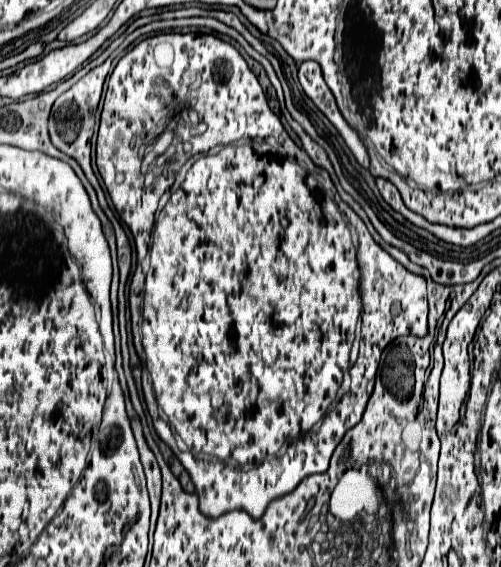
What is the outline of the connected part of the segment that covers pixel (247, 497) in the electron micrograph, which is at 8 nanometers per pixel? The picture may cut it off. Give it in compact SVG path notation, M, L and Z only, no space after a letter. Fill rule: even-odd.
M160 33L160 35L154 35L154 37L148 37L148 39L144 39L144 41L140 41L140 43L138 43L138 45L136 45L136 47L134 47L134 49L132 49L132 51L128 51L128 53L126 53L126 55L124 55L124 57L122 57L122 59L120 59L120 61L118 61L118 65L116 65L116 67L114 67L114 73L112 73L112 75L110 75L110 81L108 81L108 91L106 91L106 97L104 97L104 107L102 107L102 117L100 117L100 131L98 131L98 147L96 147L96 165L98 165L98 171L100 171L100 175L102 175L102 181L104 181L104 185L106 185L106 189L108 189L108 195L110 195L110 199L112 199L112 203L114 203L114 207L116 207L116 211L118 211L118 215L120 215L120 219L122 219L122 221L124 221L124 223L126 223L126 225L128 225L128 229L130 229L130 233L132 233L132 237L134 237L134 245L135 245L135 250L136 250L136 255L137 255L137 265L136 265L136 267L135 267L135 269L134 269L134 271L133 271L133 273L132 273L132 276L131 276L131 280L130 280L130 284L129 284L129 312L130 312L130 320L131 320L131 332L132 332L132 337L133 337L133 344L134 344L134 347L135 347L135 349L136 349L136 351L137 351L137 353L138 353L138 354L139 354L139 355L140 355L140 358L142 358L142 361L143 361L143 364L144 364L144 370L143 370L143 374L142 374L142 391L143 391L143 397L144 397L144 402L145 402L145 403L146 403L146 405L147 405L147 406L146 406L146 407L147 407L147 411L148 411L148 413L149 413L149 415L150 415L150 417L151 417L151 419L152 419L152 423L153 423L153 426L154 426L154 429L156 429L156 433L158 433L158 437L160 437L160 439L162 439L162 441L164 441L164 443L166 443L166 445L168 445L168 447L170 447L170 449L172 449L172 453L174 453L174 455L176 455L176 457L178 457L178 459L194 459L194 457L196 457L196 459L200 459L200 461L202 461L202 467L186 467L186 471L188 471L188 473L190 473L190 479L192 479L192 483L194 483L194 487L196 487L196 493L198 493L198 497L200 497L200 511L202 511L202 513L204 513L204 515L206 515L206 517L210 517L210 519L216 519L216 517L220 517L220 515L224 515L224 513L228 513L228 511L236 511L236 509L240 509L240 511L246 511L246 513L248 513L248 515L250 515L250 517L252 517L252 519L254 519L254 521L258 521L258 519L260 519L260 517L262 517L262 515L264 515L264 513L266 513L266 507L268 507L268 505L270 505L270 501L274 501L274 499L278 499L278 497L284 497L284 495L288 495L288 493L290 493L290 491L294 491L294 489L296 489L296 487L298 487L298 483L300 483L300 481L302 481L302 479L306 479L306 477L310 477L310 475L314 475L314 473L326 473L326 471L328 471L328 463L330 463L330 457L332 457L332 453L334 453L334 449L336 449L336 445L338 445L338 443L340 443L340 441L342 441L342 437L344 437L344 433L346 433L346 431L348 431L348 429L352 429L352 427L354 427L354 425L356 425L356 423L358 423L358 421L360 421L360 419L362 419L362 413L364 413L364 409L366 409L366 403L368 403L368 399L370 399L370 395L372 395L372 389L374 389L374 377L376 377L376 371L378 371L378 365L380 365L380 355L382 355L382 349L384 349L384 347L386 347L386 345L388 345L388 343L390 343L390 341L392 341L392 339L396 339L396 337L400 337L400 335L418 335L418 337L424 337L424 335L426 335L426 333L428 333L428 303L426 303L426 279L424 279L424 277L422 277L422 275L416 275L416 273L410 273L410 271L408 271L408 269L406 269L406 267L404 267L404 265L402 265L402 263L398 263L398 261L396 261L396 259L394 259L394 257L392 257L392 255L390 255L390 253L386 253L386 251L384 251L384 249L382 249L382 247L380 247L380 245L378 245L378 243L376 243L376 241L374 241L374 239L372 239L372 235L370 235L370 233L368 233L368 229L367 229L367 227L366 227L366 225L364 225L364 221L362 221L362 219L361 219L361 218L360 218L360 217L359 217L359 216L358 216L358 215L357 215L357 214L356 214L356 213L355 213L355 212L354 212L354 211L353 211L353 209L352 209L352 208L351 208L351 207L350 207L350 206L349 206L349 205L348 205L348 204L346 204L346 203L345 203L345 202L344 202L344 201L342 201L342 199L341 199L341 198L340 198L340 196L339 196L339 195L338 195L338 192L337 192L337 191L336 191L336 188L335 188L335 187L334 187L334 184L333 184L333 182L332 182L332 180L331 180L331 178L330 178L330 177L326 177L326 175L329 175L329 174L328 174L328 172L327 172L327 171L326 171L326 170L324 170L324 169L322 169L322 167L318 167L318 165L315 165L315 164L314 164L314 163L313 163L313 162L312 162L312 160L311 160L311 159L310 159L310 157L309 157L309 156L308 156L308 155L307 155L307 153L306 153L306 152L305 152L305 151L304 151L304 150L303 150L303 149L302 149L302 148L301 148L301 147L298 147L298 146L297 146L297 145L296 145L296 144L295 144L295 142L294 142L294 141L293 141L293 140L292 140L292 139L291 139L291 138L290 138L290 137L289 137L289 135L288 135L288 133L286 133L286 129L284 129L284 127L283 127L283 125L282 125L282 123L281 123L281 121L280 121L280 119L278 119L278 115L276 115L276 113L274 113L274 111L272 111L272 109L270 109L270 107L268 107L268 101L266 101L266 95L264 95L264 91L262 91L262 87L260 87L260 83L258 83L258 79L256 79L256 75L254 75L254 73L252 73L252 69L250 69L250 67L248 67L248 63L246 63L246 61L244 61L244 57L242 57L242 55L240 55L240 53L238 53L238 49L234 49L234 47L232 47L232 45L230 45L230 43L226 43L226 41L222 41L222 39L218 39L218 37L214 37L214 35L208 35L208 33ZM190 97L196 97L196 103L194 103L194 109L196 109L196 113L198 113L198 117L200 117L200 121L202 121L202 123L206 123L206 131L204 131L204 133L202 133L202 135L196 135L196 137L194 137L194 139L192 139L192 141L190 141L190 145L192 145L192 151L208 151L208 149L212 149L212 147L214 147L214 145L230 145L230 143L236 143L236 141L242 141L242 143L240 143L240 145L234 145L234 161L224 161L224 159L222 159L222 155L220 155L220 153L222 153L222 149L220 149L220 151L218 151L218 153L216 153L216 155L204 155L204 157L200 157L200 159L198 159L198 161L196 161L196 163L194 163L194 165L192 165L192 167L190 167L190 171L188 171L188 173L186 173L186 179L184 179L184 183L182 183L182 185L180 185L180 189L176 189L176 191L174 191L174 193L172 193L172 195L170 195L170 201L168 201L168 203L166 203L166 205L164 205L164 209L162 209L162 211L160 211L160 213L158 213L158 215L156 215L156 209L158 209L158 201L160 201L160 197L162 197L162 195L156 195L156 189L154 189L154 187L146 187L146 181L144 181L144 175L142 175L142 173L140 173L140 163L142 163L142 157L140 157L140 145L142 145L142 143L144 143L144 137L142 137L142 131L144 131L144 129L146 129L146 127L148 127L148 121L160 121L160 119L162 119L162 117L164 117L164 115L166 115L166 113L168 113L168 107L170 107L170 105L168 105L168 103L170 103L170 99L174 99L174 101L178 101L178 105L180 105L180 103L182 103L182 101L188 101L188 99L190 99ZM266 137L274 137L274 139L276 139L276 141L278 141L278 145L280 145L280 147L278 147L278 149L274 149L274 147L272 147L272 145L270 145L270 143L268 143L268 141L266 141ZM149 254L150 254L150 259L152 259L152 261L150 261L150 271L148 271L148 273L146 273L146 274L145 274L145 273L144 273L144 272L143 272L143 270L142 270L142 268L141 268L141 266L140 266L140 262L141 262L141 261L142 261L142 260L143 260L143 259L144 259L144 258L145 258L145 256L146 256L146 255L149 255ZM361 315L362 315L362 333L366 333L366 335L364 335L364 339L362 339L362 341L360 341L360 355L358 355L358 361L356 361L356 363L354 363L354 365L352 365L352 363L350 363L350 349L352 349L352 343L354 343L354 331L356 331L356 327L357 327L357 325L358 325L358 322L359 322L359 321L360 321L360 320L361 320ZM348 371L350 371L350 377L352 377L352 385L350 385L350 391L348 391L348 393L346 393L346 395L344 395L344 397L342 397L342 401L340 401L340 403L338 403L338 407L336 407L336 411L328 411L328 407L330 407L330 405L332 405L332 401L334 401L334 399L336 399L336 393L338 393L338 389L340 389L340 385L342 385L342 381L344 381L344 375L346 375L346 373L348 373ZM288 437L290 437L290 439L292 439L292 441L294 441L294 443L292 443L292 447L288 447L288 451L286 451L286 455L284 455L284 459L276 459L276 457L272 457L272 455L278 455L278 451L280 451L280 449L282 449L282 445L284 445L284 441L286 441L286 439L288 439ZM228 459L232 459L232 461L234 461L234 463L236 463L236 467L232 467L232 465L230 465L230 463L226 463L226 461L228 461Z

